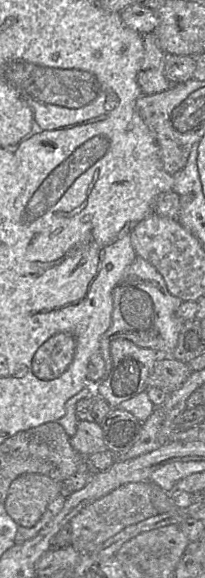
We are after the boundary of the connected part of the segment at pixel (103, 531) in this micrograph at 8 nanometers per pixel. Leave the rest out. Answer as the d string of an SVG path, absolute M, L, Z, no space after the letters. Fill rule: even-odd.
M149 481L128 483L84 507L69 522L70 547L81 554L91 553L124 528L156 515L156 510L151 502L151 491L152 484Z

